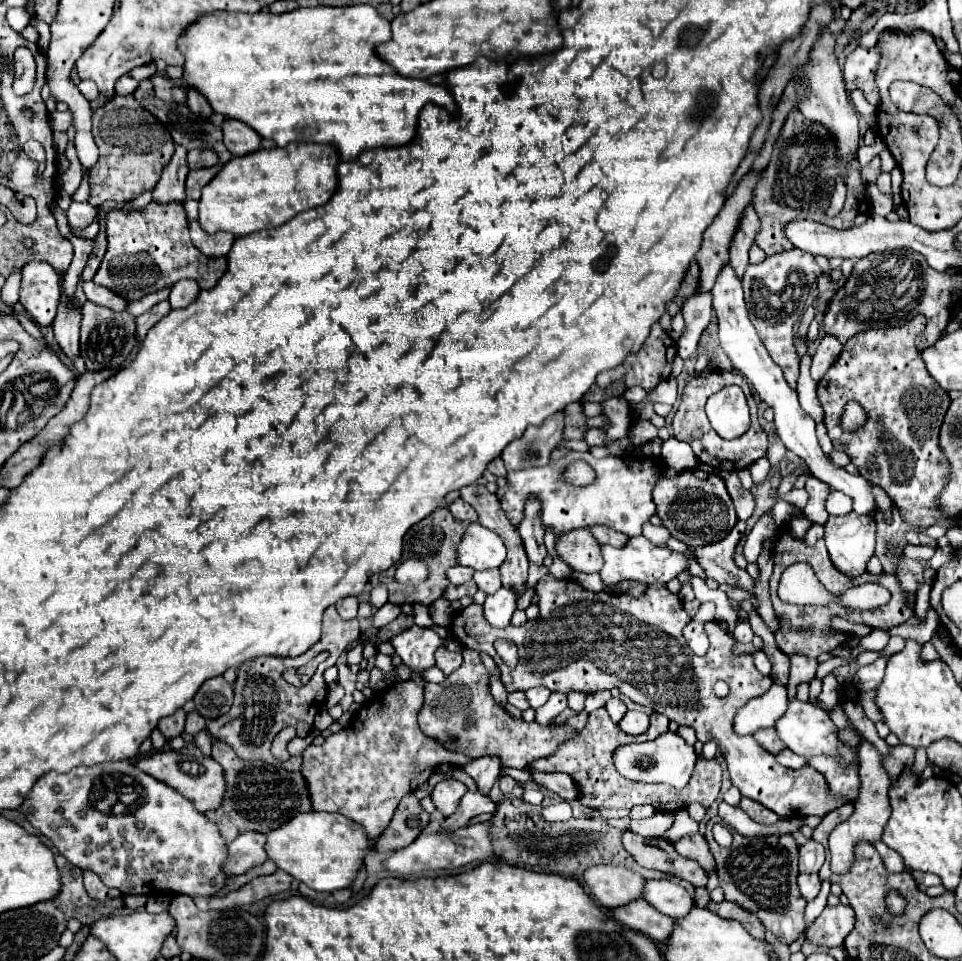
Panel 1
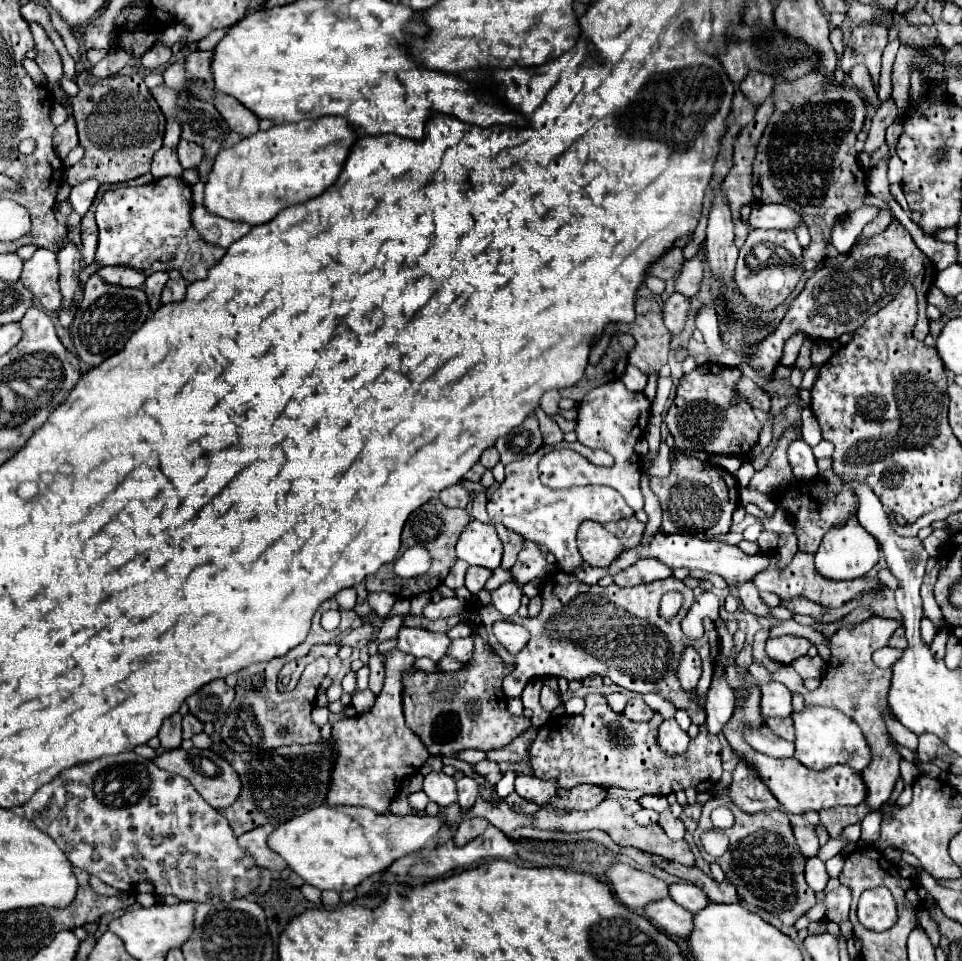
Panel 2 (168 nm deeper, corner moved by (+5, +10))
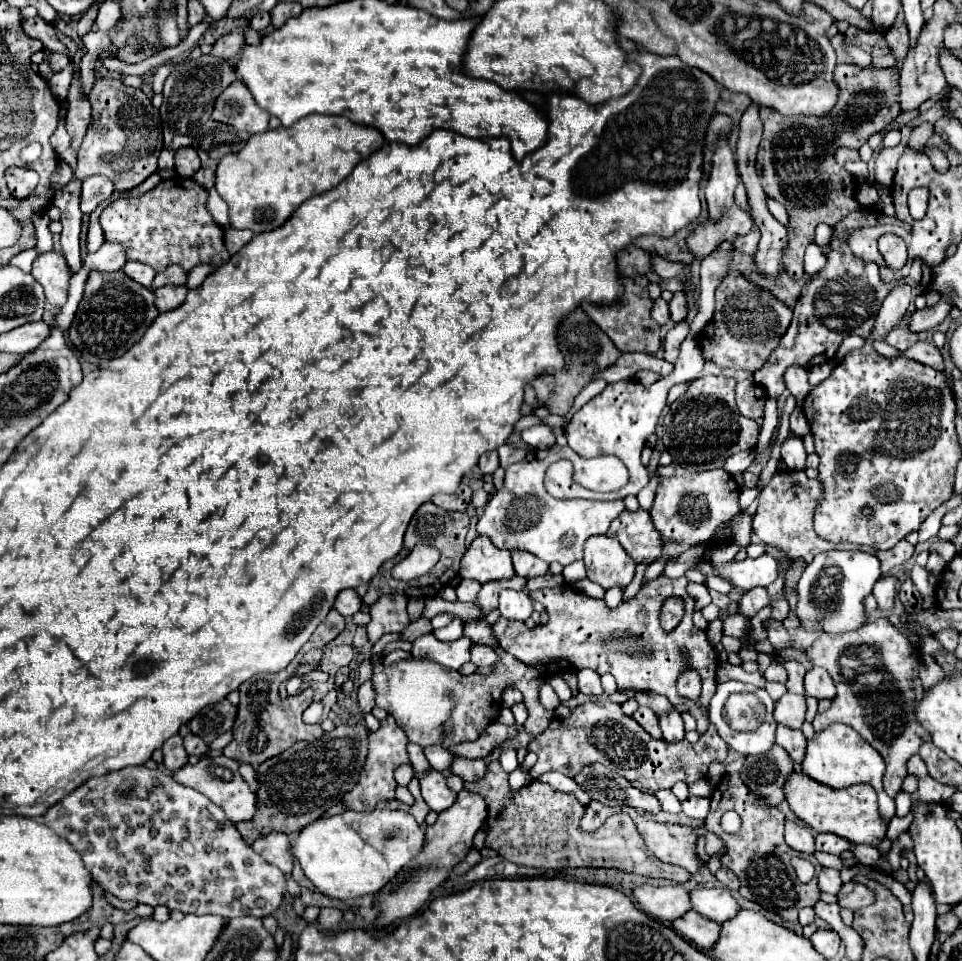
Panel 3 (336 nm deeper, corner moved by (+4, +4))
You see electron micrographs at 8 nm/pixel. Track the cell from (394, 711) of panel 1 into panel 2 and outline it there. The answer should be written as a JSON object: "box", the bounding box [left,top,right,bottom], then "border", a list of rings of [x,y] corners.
{"box":[327,648,429,812],"border":[[[397,648],[383,654],[385,664],[385,686],[377,696],[373,710],[345,718],[333,724],[333,738],[337,740],[335,770],[331,776],[331,788],[327,794],[327,804],[339,806],[365,806],[375,812],[385,812],[391,800],[397,796],[405,776],[413,776],[429,758],[425,744],[407,728],[403,718],[401,690],[403,672],[413,666],[415,656],[409,656]]]}

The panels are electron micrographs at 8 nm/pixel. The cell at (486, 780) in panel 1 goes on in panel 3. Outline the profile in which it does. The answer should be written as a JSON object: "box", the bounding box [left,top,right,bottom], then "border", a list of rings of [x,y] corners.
{"box":[376,790,486,926],"border":[[[462,790],[458,792],[458,800],[444,812],[440,812],[436,824],[426,826],[426,842],[420,854],[410,860],[396,876],[388,882],[388,886],[376,894],[376,904],[380,906],[380,914],[376,926],[386,926],[396,918],[408,918],[416,914],[424,902],[430,898],[430,892],[440,886],[452,872],[452,868],[464,858],[464,854],[472,848],[472,838],[476,830],[486,820],[486,802],[480,794]]]}

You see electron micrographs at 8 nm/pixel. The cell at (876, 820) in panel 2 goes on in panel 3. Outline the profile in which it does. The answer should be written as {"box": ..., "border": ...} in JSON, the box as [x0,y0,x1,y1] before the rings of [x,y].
{"box":[802,722,896,822],"border":[[[834,722],[830,726],[826,726],[824,730],[816,732],[814,738],[808,740],[802,768],[816,782],[822,782],[822,784],[832,786],[832,788],[846,788],[846,786],[858,784],[858,782],[870,784],[878,792],[882,820],[890,822],[894,818],[894,814],[896,814],[894,812],[894,800],[882,790],[884,760],[882,760],[882,756],[866,740],[860,738],[858,732],[854,732],[852,726],[842,724],[842,722]]]}

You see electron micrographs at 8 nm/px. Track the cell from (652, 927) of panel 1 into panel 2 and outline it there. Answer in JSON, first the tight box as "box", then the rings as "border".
{"box":[643,898,693,938],"border":[[[671,898],[651,902],[643,908],[643,916],[651,920],[661,932],[673,936],[673,938],[689,938],[689,932],[693,932],[693,916],[689,910],[681,908]]]}

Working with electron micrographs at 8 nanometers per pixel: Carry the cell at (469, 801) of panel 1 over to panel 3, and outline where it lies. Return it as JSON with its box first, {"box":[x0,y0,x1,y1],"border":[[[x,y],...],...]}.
{"box":[290,810,424,902],"border":[[[346,810],[308,824],[290,844],[290,852],[318,892],[346,902],[380,892],[422,850],[422,844],[424,832],[408,812]]]}

